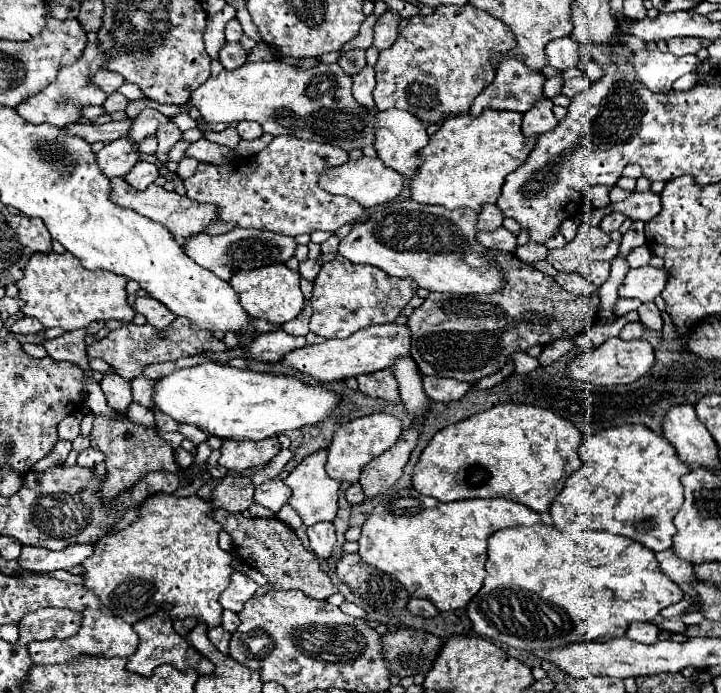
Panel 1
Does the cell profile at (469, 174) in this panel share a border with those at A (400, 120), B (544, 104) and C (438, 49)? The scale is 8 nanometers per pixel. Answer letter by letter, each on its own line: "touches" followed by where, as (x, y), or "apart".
A: touches (420, 158)
B: touches (523, 132)
C: touches (453, 115)

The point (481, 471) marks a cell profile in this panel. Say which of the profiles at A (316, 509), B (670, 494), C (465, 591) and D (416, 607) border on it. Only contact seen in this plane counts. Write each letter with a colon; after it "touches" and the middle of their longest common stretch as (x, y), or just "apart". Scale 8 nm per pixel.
A: apart
B: touches (569, 476)
C: touches (477, 497)
D: apart

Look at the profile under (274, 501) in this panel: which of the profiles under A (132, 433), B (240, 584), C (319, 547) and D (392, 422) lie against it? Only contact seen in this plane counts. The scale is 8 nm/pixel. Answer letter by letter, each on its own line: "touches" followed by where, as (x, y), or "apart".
A: apart
B: apart
C: apart
D: apart

